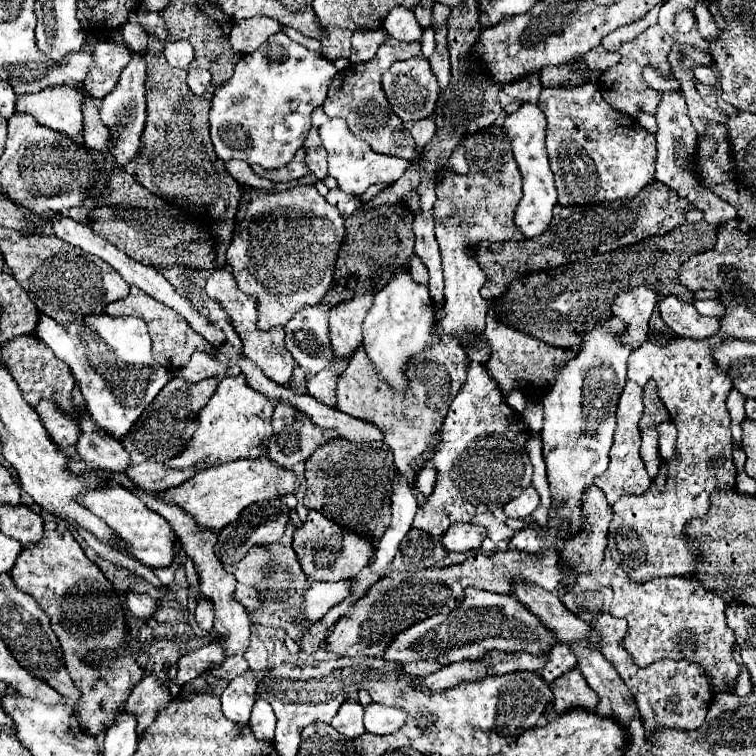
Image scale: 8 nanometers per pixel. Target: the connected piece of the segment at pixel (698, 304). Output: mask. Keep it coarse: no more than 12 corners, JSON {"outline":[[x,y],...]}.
{"outline":[[719,299],[695,300],[701,315],[723,315]]}

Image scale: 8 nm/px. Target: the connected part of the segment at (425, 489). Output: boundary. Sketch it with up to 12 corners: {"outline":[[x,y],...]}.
{"outline":[[421,469],[415,477],[417,491],[427,495],[433,489],[435,469]]}

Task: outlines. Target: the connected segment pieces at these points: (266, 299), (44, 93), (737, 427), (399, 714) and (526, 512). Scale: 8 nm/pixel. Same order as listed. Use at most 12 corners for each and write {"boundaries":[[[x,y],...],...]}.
{"boundaries":[[[313,185],[243,189],[225,253],[285,325],[331,289],[343,217]],[[81,87],[15,99],[15,113],[81,139]],[[737,389],[727,397],[733,437],[741,433],[745,397]],[[377,703],[365,707],[367,733],[395,733],[407,713]],[[525,489],[503,509],[507,517],[527,519],[539,507],[537,491]]]}

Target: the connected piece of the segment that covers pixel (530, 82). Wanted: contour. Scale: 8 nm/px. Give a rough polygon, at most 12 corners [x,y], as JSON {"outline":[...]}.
{"outline":[[525,77],[503,85],[503,93],[521,103],[537,103],[541,81]]}

